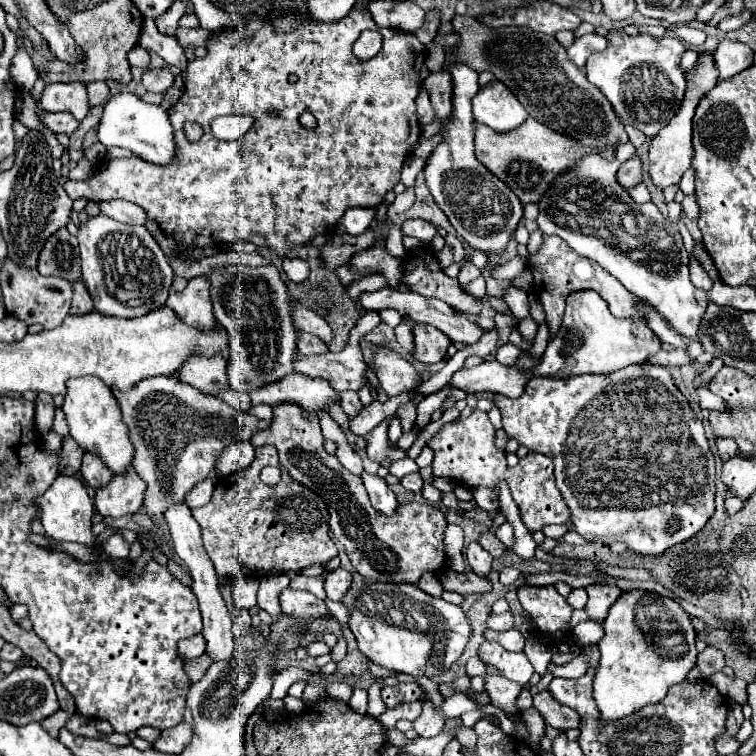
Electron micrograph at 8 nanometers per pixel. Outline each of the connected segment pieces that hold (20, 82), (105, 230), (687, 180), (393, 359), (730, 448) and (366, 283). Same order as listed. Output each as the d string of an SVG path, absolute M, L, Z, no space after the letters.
M20 38L20 50L14 56L14 62L12 62L12 68L10 70L12 70L12 78L14 78L16 86L20 90L24 90L24 92L28 92L34 86L34 82L38 80L38 70L32 64L30 56L26 54L24 44L22 44L22 38Z
M94 216L78 230L82 280L102 316L138 318L166 304L174 272L160 246L144 226L126 226L112 218Z
M690 167L683 174L679 182L680 190L682 190L684 194L688 194L688 196L694 196L694 192L696 192L694 179L695 179L694 169Z
M376 346L374 372L388 398L398 396L404 390L414 390L422 382L418 370L388 346Z
M718 438L716 440L716 450L718 450L718 456L722 458L722 462L726 462L726 460L730 460L738 454L736 442L730 440L730 438Z
M370 274L370 276L364 276L362 280L350 284L346 288L346 292L350 294L350 298L358 300L358 294L362 294L362 292L376 292L376 290L386 288L386 286L388 286L388 282L386 282L386 278L382 274Z

